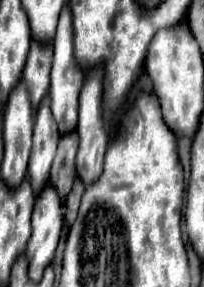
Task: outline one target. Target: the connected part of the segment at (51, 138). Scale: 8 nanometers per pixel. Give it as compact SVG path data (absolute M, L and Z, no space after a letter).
M45 94L35 114L33 148L31 148L31 160L29 160L29 180L33 184L35 194L39 194L49 180L49 168L51 168L57 140L59 140L59 130L51 116L49 102L51 102L49 94Z

